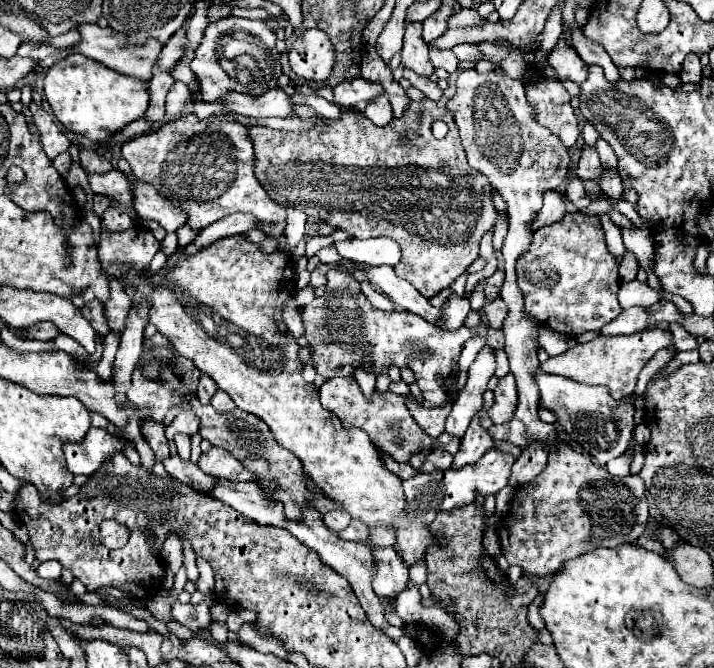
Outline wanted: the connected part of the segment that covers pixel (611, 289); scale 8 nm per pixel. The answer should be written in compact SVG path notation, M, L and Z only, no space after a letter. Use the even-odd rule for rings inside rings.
M582 212L564 214L562 220L538 228L534 232L530 250L522 254L522 258L518 258L516 274L518 274L518 286L524 292L526 312L536 316L540 324L560 334L580 336L590 330L600 330L606 322L612 322L622 312L616 298L620 288L616 258L608 252L604 230L598 216L584 216Z

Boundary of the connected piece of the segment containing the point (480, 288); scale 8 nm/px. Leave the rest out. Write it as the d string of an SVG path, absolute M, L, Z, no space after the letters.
M482 278L480 282L478 282L478 286L476 286L476 290L472 292L472 296L470 296L470 306L474 308L474 310L478 310L478 308L482 308L484 306L484 288L486 288L486 278Z

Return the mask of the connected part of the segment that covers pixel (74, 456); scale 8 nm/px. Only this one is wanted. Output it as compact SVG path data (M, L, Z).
M90 428L82 442L66 442L62 446L66 466L74 476L94 474L116 450L124 450L124 440L118 436L110 438L110 432L100 428Z

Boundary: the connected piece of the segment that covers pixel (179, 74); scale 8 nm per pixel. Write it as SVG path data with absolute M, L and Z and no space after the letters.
M192 48L186 52L186 56L178 62L178 66L174 68L174 78L178 78L180 82L186 82L190 88L194 88L194 72L190 70L190 60L192 60Z

